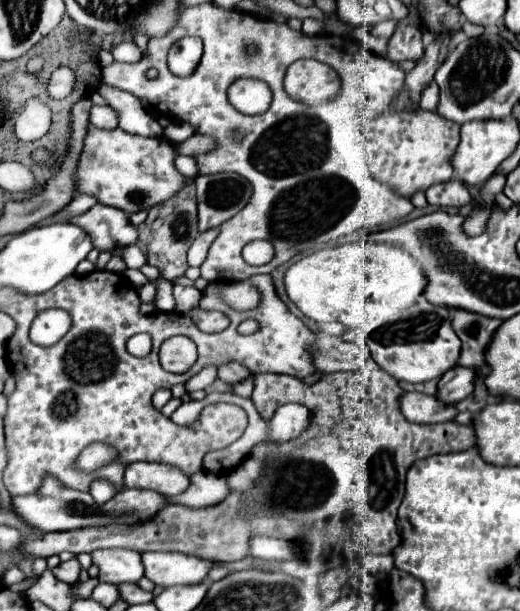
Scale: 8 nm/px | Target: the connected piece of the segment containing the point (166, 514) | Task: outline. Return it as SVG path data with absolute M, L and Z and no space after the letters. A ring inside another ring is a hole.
M364 370L364 372L332 372L324 374L312 385L307 385L300 379L284 374L258 374L254 376L254 392L252 402L258 414L264 420L270 420L282 404L298 402L310 410L310 424L302 432L302 436L288 440L284 444L278 442L262 442L250 458L262 460L266 468L256 480L254 488L248 492L230 492L222 504L214 504L210 508L186 508L184 504L168 504L158 512L154 520L146 524L134 526L108 526L108 528L82 528L72 532L50 532L50 534L34 534L22 540L18 548L18 556L52 556L60 552L94 552L98 548L128 548L136 552L182 552L188 556L202 556L202 560L210 562L232 562L242 560L250 554L250 540L254 536L268 536L280 540L296 540L306 536L306 522L328 520L328 518L352 518L354 532L340 546L344 558L354 558L358 554L392 554L392 550L400 544L400 534L396 528L396 512L404 496L404 476L406 470L414 464L414 460L422 460L434 454L448 454L458 450L468 450L476 444L474 428L458 422L442 422L442 424L412 424L400 414L400 386L392 382L392 378L384 370Z

